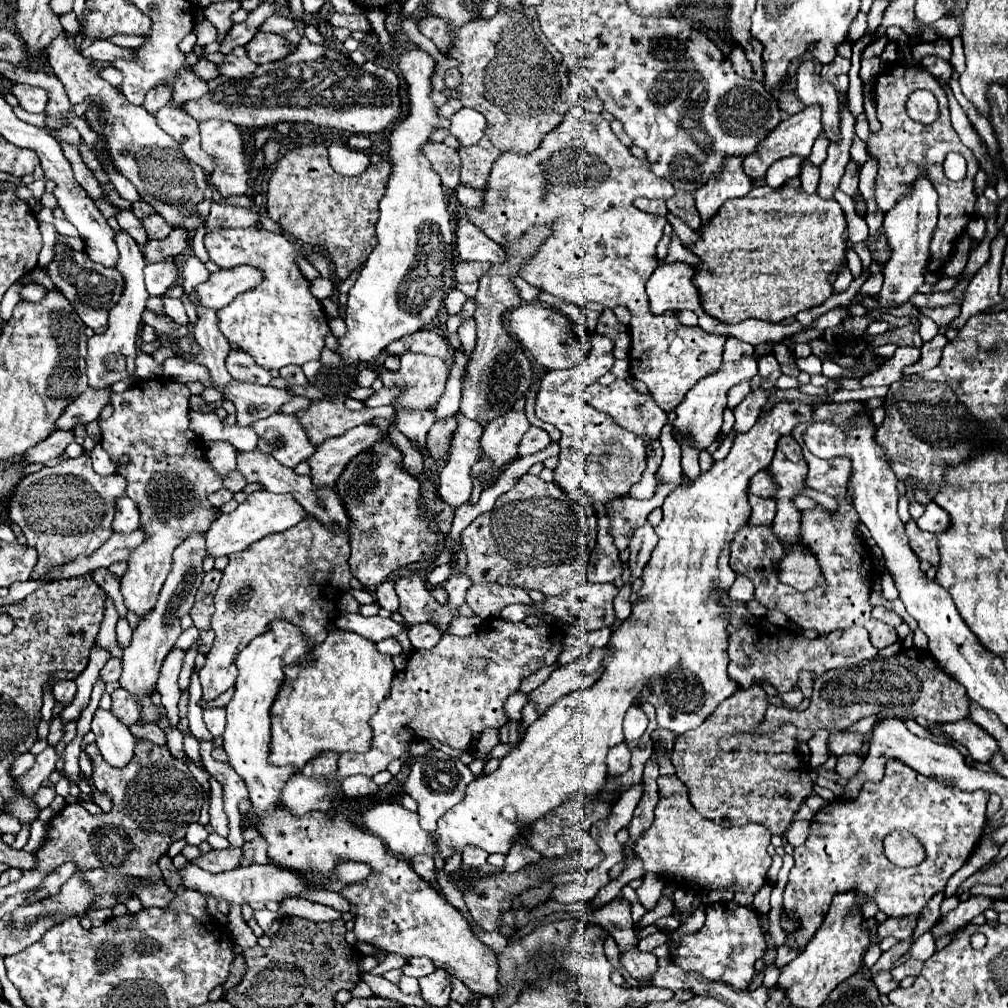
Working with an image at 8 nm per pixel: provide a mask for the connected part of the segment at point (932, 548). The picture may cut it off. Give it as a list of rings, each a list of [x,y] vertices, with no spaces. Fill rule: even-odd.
[[[908,520],[904,524],[904,528],[906,528],[906,536],[910,540],[910,548],[914,550],[914,554],[918,558],[926,558],[932,566],[938,566],[940,554],[938,554],[938,538],[936,538],[936,534],[920,530],[914,520]]]

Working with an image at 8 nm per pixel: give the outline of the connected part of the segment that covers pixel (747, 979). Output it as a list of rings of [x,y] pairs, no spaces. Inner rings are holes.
[[[716,902],[706,908],[704,926],[690,936],[682,936],[674,954],[674,964],[682,970],[698,972],[706,980],[726,982],[734,988],[748,988],[754,978],[754,962],[766,952],[766,940],[752,908],[736,902]]]

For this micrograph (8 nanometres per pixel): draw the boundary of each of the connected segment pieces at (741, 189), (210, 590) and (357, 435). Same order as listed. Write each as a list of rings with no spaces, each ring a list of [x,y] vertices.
[[[728,158],[724,162],[722,176],[718,180],[710,178],[710,182],[700,190],[696,190],[694,194],[702,222],[714,218],[714,214],[718,214],[720,206],[726,200],[746,196],[750,190],[752,190],[750,178],[742,170],[742,158]]]
[[[212,568],[210,572],[206,572],[204,580],[202,580],[202,586],[198,588],[198,594],[196,594],[196,602],[190,610],[190,616],[196,624],[196,628],[200,630],[200,652],[208,652],[212,648],[212,640],[214,640],[214,632],[210,628],[210,618],[214,614],[214,594],[216,594],[216,588],[218,588],[218,582],[222,578],[222,572]]]
[[[360,424],[346,434],[328,438],[308,458],[310,478],[316,486],[334,486],[350,458],[356,458],[362,450],[368,450],[384,438],[384,432],[374,424]]]

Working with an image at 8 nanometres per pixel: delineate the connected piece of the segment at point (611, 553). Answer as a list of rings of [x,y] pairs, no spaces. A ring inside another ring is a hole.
[[[594,332],[590,336],[590,342],[592,342],[592,350],[588,354],[588,360],[586,362],[580,362],[572,368],[566,368],[566,370],[548,370],[542,378],[542,384],[540,384],[540,392],[536,396],[536,416],[542,420],[542,422],[550,422],[552,426],[556,426],[560,432],[562,432],[562,438],[560,438],[560,464],[558,468],[554,470],[554,482],[574,500],[578,502],[584,502],[584,492],[588,494],[588,504],[596,508],[596,514],[600,518],[598,522],[598,544],[594,548],[594,552],[590,554],[590,558],[587,566],[587,575],[584,582],[580,584],[586,584],[586,582],[593,583],[608,583],[618,580],[622,576],[622,560],[620,560],[620,554],[618,554],[618,548],[614,546],[614,540],[608,532],[610,528],[610,522],[606,518],[606,502],[608,498],[614,498],[614,496],[626,496],[630,486],[636,484],[640,480],[640,474],[642,470],[646,468],[646,442],[636,436],[636,434],[630,434],[626,430],[622,430],[620,426],[616,426],[610,416],[604,416],[602,412],[594,410],[590,404],[586,404],[582,398],[580,398],[580,390],[584,390],[586,386],[594,384],[602,374],[610,372],[612,364],[614,364],[614,342],[608,338],[608,336],[602,336],[598,332]]]

